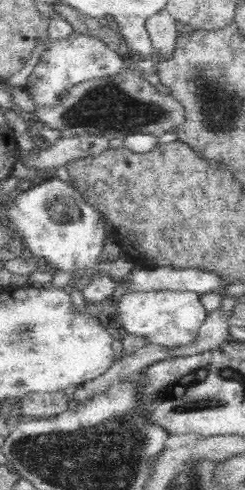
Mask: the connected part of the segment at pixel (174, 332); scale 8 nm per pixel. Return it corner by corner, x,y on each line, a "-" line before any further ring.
150,288
150,290
128,290
118,303
118,316
130,334
145,336
147,343
155,342
166,348
188,346
196,340
198,330
207,318
206,308
200,302
200,295
193,290
172,290
171,288

